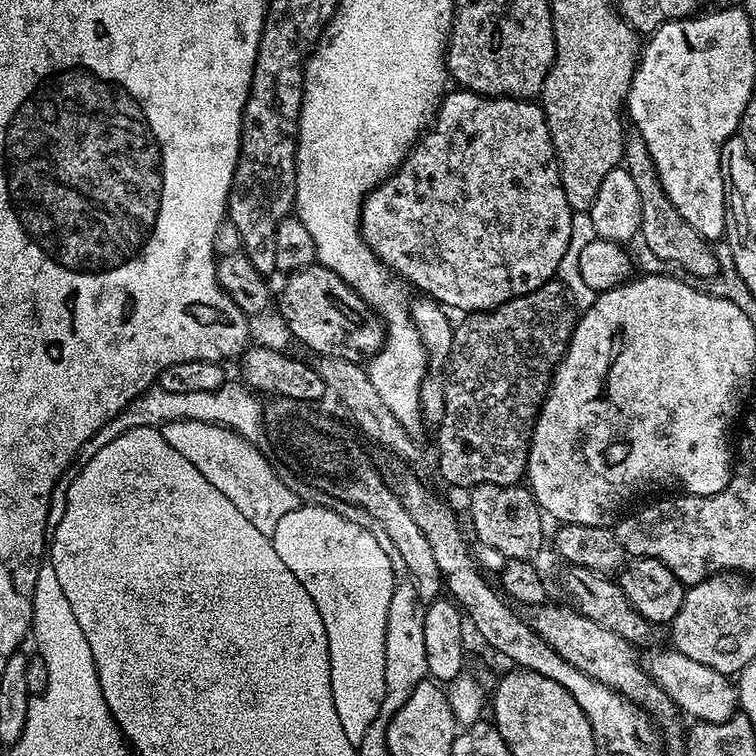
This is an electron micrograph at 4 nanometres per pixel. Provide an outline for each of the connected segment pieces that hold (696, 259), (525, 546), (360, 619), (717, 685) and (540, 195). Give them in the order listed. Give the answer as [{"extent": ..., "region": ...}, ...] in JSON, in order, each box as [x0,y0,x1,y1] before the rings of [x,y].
[{"extent":[624,130,722,278],"region":[[[632,130],[624,137],[624,167],[634,181],[634,187],[642,197],[642,226],[640,236],[644,240],[643,247],[653,253],[657,261],[669,260],[672,264],[677,264],[684,272],[689,272],[692,276],[704,276],[712,278],[720,272],[722,264],[716,261],[716,256],[712,253],[713,245],[705,240],[698,230],[694,230],[678,214],[678,210],[670,202],[670,198],[660,187],[660,175],[654,166],[654,158],[650,158],[650,150],[646,142],[640,137],[639,132]]]},{"extent":[468,484,546,561],"region":[[[480,484],[477,488],[471,489],[468,500],[468,512],[472,515],[472,528],[476,531],[476,540],[486,546],[493,547],[498,553],[504,556],[505,560],[530,560],[535,561],[536,556],[546,546],[544,540],[544,520],[540,505],[532,497],[532,489],[520,484]]]},{"extent":[270,503,398,745],"region":[[[301,503],[294,510],[290,510],[290,514],[286,514],[286,518],[282,518],[282,522],[278,522],[278,530],[274,530],[270,539],[274,550],[278,550],[278,558],[282,558],[282,562],[286,562],[286,570],[290,570],[294,574],[294,578],[298,578],[298,582],[302,582],[302,586],[306,586],[306,594],[310,594],[310,598],[314,598],[314,606],[318,606],[318,614],[322,614],[322,626],[326,626],[326,638],[330,646],[330,690],[334,694],[334,710],[338,710],[338,718],[342,721],[342,730],[345,732],[346,738],[350,738],[352,744],[363,745],[369,739],[368,731],[380,720],[380,707],[386,694],[386,614],[390,614],[390,598],[394,598],[398,574],[392,568],[390,558],[386,558],[386,550],[382,550],[382,546],[378,544],[374,534],[370,530],[348,521],[333,507]]]},{"extent":[642,650,738,722],"region":[[[675,650],[668,652],[648,652],[643,653],[642,663],[648,675],[656,681],[656,684],[666,695],[671,698],[677,706],[677,709],[685,717],[692,716],[693,721],[705,720],[706,722],[726,722],[726,718],[737,715],[738,712],[738,688],[735,683],[732,684],[727,675],[710,666],[702,666],[702,662],[694,662],[694,658],[686,658],[686,654]]]},{"extent":[360,90,573,314],"region":[[[467,90],[455,91],[449,91],[440,101],[439,111],[448,113],[435,121],[436,129],[434,124],[431,130],[425,131],[400,167],[380,187],[372,189],[364,199],[364,208],[360,212],[360,231],[372,253],[379,256],[395,275],[403,278],[414,288],[415,286],[420,288],[418,290],[423,295],[431,296],[433,300],[444,305],[445,309],[457,308],[460,314],[489,312],[516,296],[530,294],[530,290],[538,290],[538,286],[542,286],[557,275],[559,262],[562,261],[562,256],[570,244],[573,211],[566,202],[566,193],[562,191],[560,163],[556,161],[556,151],[552,145],[543,107],[539,103],[527,100],[493,98]]]}]

